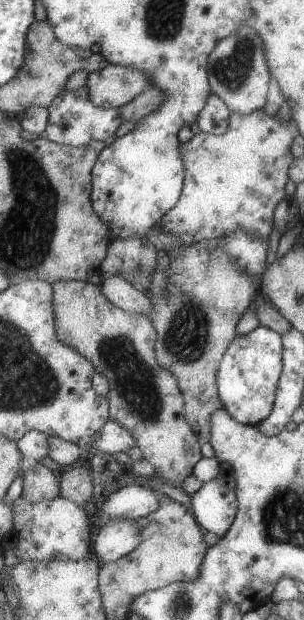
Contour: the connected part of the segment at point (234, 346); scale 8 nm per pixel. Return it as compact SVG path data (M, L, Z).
M258 325L246 335L233 337L217 369L216 382L221 407L234 420L256 426L272 411L283 364L281 353L281 334L266 326Z

